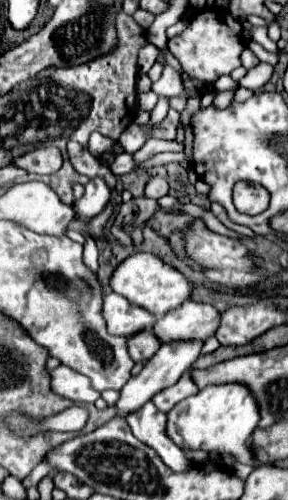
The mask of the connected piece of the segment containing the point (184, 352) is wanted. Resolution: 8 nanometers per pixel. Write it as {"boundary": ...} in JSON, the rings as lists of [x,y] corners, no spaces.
{"boundary":[[[174,341],[174,343],[162,343],[160,349],[154,353],[154,357],[150,357],[144,365],[144,369],[130,377],[130,381],[120,389],[120,399],[116,401],[116,415],[130,415],[134,411],[138,411],[144,403],[148,403],[156,393],[160,393],[166,387],[172,387],[178,377],[182,377],[182,373],[186,369],[190,369],[190,365],[194,363],[194,359],[198,359],[202,349],[202,341]]]}

